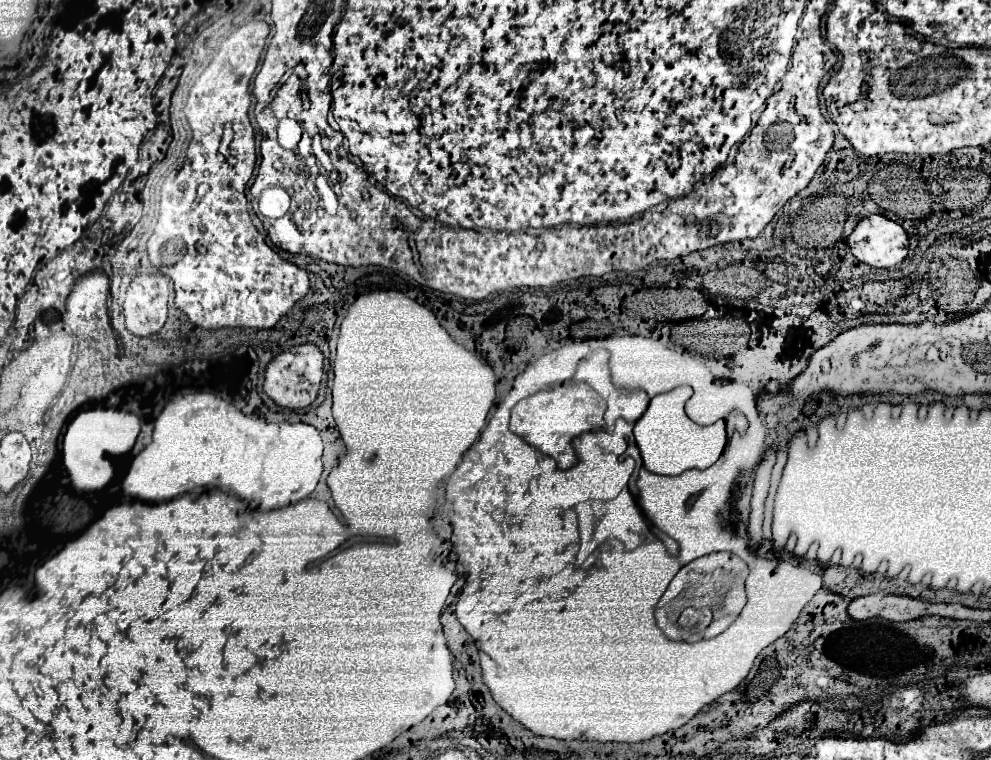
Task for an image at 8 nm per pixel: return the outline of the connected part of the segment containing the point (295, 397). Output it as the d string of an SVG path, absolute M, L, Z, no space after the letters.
M302 344L294 352L282 352L270 360L266 366L264 392L282 408L297 410L310 406L318 396L318 386L322 380L322 352L314 344Z

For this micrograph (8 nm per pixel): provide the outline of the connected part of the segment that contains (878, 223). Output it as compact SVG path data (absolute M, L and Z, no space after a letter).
M882 214L862 218L848 236L850 252L872 268L896 268L908 254L908 234Z

